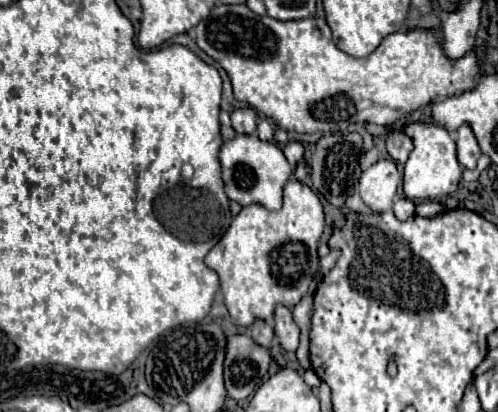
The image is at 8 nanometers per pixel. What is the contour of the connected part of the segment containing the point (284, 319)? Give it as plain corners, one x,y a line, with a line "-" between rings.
278,305
274,311
274,331
280,339
280,345
286,351
296,351
300,343
300,327
292,319
292,311
288,307

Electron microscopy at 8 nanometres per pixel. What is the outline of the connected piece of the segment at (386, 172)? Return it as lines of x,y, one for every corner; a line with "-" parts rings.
378,161
370,169
366,169
360,177
360,199
368,211
382,213
390,211
398,183
402,181
394,161

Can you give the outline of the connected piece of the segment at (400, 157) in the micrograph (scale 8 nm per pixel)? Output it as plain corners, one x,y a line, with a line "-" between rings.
394,133
386,139
386,149
390,153
390,157
398,163
398,165
404,165
410,151
412,151
412,139
406,135
406,133

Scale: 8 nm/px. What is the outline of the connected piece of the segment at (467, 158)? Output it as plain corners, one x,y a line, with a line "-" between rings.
462,125
458,129
458,137
456,137
456,145
458,145
458,161
464,169
476,169
476,161
482,155
478,141
472,133
472,129
468,125

